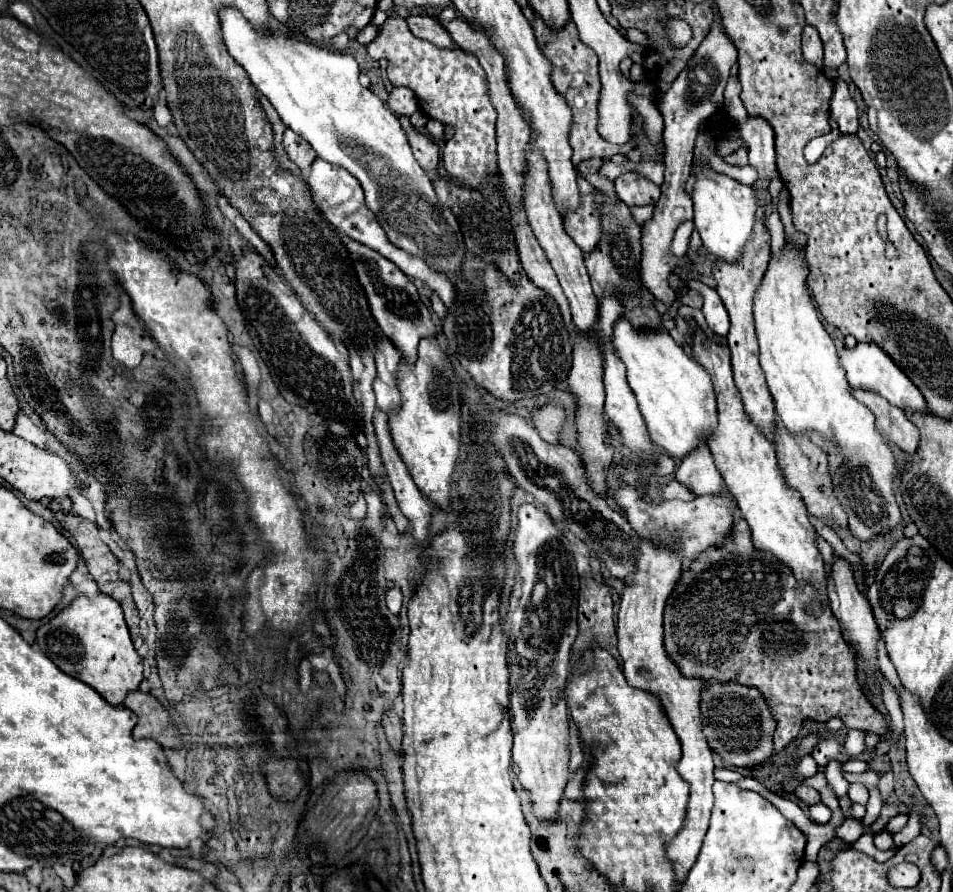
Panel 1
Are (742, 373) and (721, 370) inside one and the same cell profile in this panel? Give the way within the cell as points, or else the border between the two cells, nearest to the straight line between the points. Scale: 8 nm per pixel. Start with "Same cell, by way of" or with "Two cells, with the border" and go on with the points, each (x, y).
Two cells, with the border (727, 346), (730, 349), (733, 379), (739, 390), (745, 413), (753, 422), (753, 425), (763, 433), (766, 440), (774, 444)

